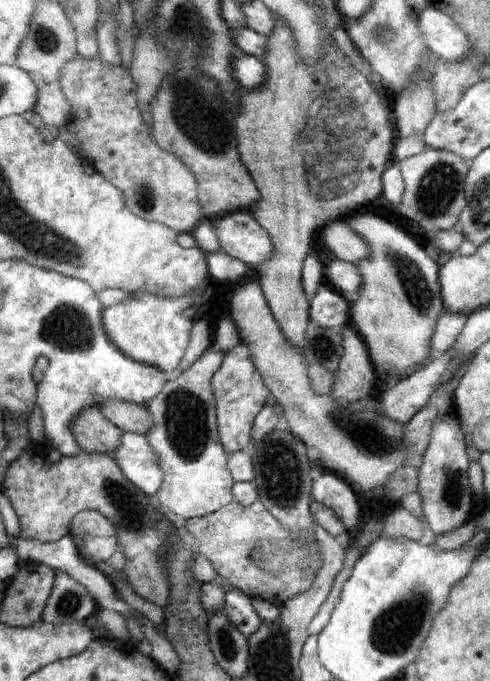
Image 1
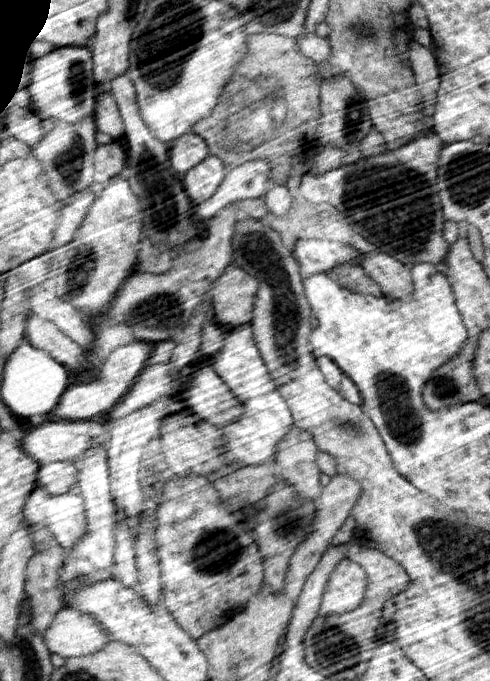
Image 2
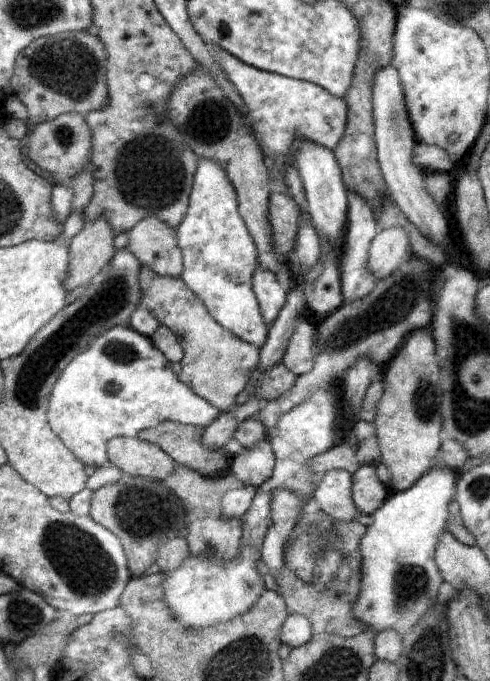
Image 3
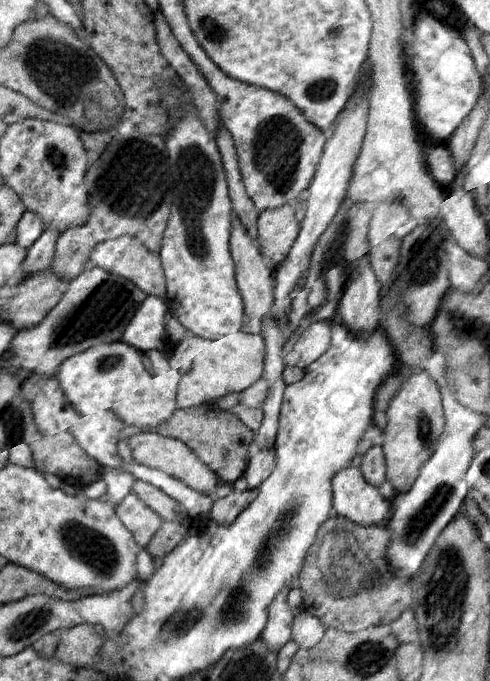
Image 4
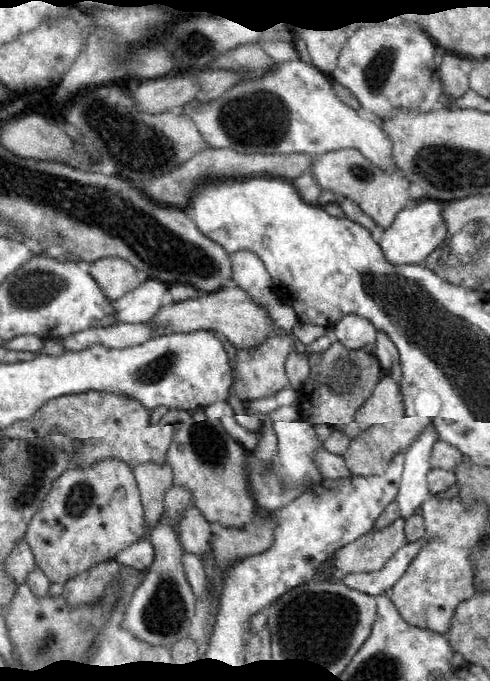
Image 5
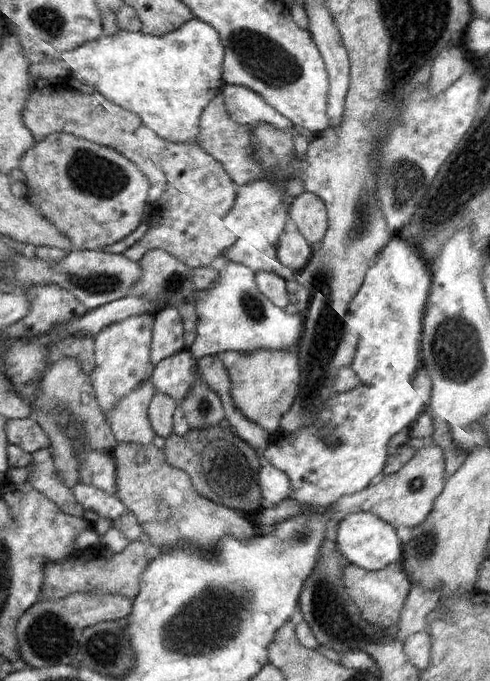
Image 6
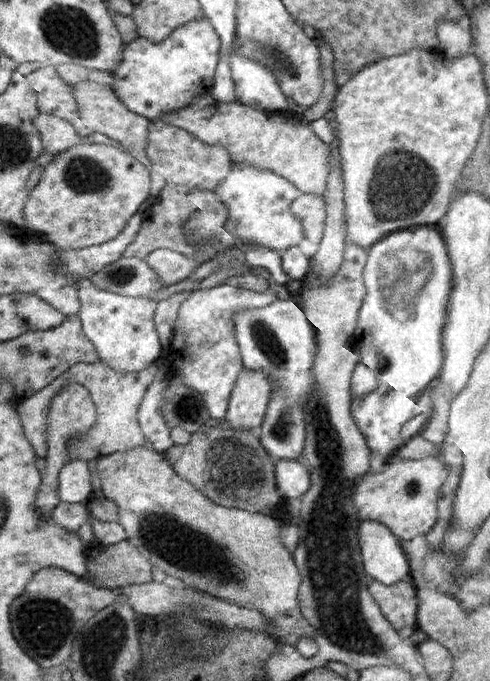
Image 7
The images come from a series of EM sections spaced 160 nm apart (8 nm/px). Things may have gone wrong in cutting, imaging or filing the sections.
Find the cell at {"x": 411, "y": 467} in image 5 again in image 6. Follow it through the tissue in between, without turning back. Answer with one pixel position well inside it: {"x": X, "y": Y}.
{"x": 93, "y": 499}

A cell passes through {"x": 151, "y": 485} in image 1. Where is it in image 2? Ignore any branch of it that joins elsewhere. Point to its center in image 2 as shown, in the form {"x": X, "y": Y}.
{"x": 316, "y": 255}

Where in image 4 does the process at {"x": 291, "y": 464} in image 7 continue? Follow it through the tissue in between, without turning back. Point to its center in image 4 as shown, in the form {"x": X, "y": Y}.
{"x": 263, "y": 463}

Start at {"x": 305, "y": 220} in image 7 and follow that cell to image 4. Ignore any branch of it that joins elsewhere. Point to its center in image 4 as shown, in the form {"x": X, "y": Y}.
{"x": 277, "y": 230}

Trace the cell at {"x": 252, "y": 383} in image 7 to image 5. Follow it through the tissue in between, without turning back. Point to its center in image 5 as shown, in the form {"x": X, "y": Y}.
{"x": 233, "y": 313}

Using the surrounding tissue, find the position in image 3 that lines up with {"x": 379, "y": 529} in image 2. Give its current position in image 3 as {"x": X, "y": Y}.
{"x": 61, "y": 198}

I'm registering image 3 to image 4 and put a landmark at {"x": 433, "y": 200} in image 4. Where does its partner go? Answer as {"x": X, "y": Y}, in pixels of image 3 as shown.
{"x": 453, "y": 195}

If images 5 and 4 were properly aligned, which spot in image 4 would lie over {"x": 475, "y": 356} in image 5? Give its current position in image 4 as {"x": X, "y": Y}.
{"x": 248, "y": 585}

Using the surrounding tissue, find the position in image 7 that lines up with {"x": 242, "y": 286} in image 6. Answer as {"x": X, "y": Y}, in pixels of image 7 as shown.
{"x": 235, "y": 288}

